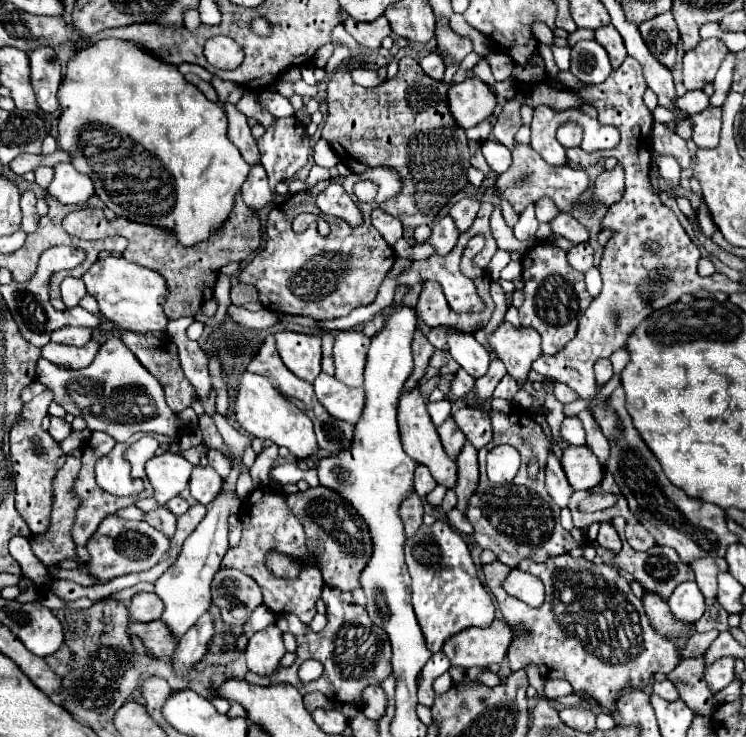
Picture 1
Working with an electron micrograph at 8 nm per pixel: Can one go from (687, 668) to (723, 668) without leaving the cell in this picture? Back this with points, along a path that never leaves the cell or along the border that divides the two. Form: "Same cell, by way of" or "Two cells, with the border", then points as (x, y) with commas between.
Two cells, with the border (707, 666), (704, 671), (704, 679), (706, 685), (708, 686), (708, 689), (713, 694), (715, 694)

